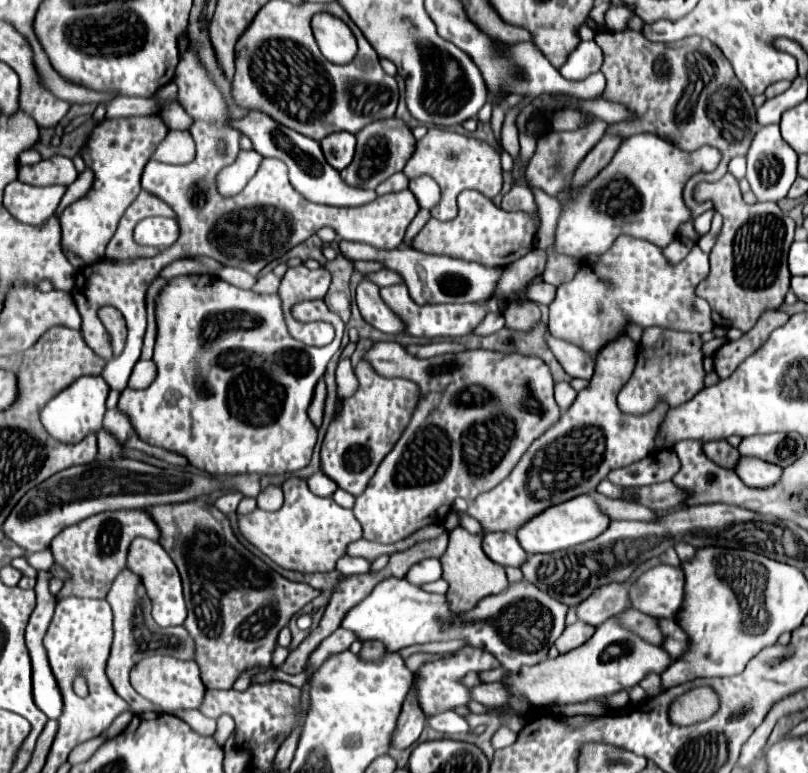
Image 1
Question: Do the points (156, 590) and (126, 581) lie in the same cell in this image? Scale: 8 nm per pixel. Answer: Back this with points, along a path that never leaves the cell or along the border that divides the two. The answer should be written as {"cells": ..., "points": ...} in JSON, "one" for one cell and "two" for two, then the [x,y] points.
{"cells":"two","points":[[126,567],[142,579],[147,596],[149,596],[151,601],[151,614],[155,622],[162,627],[183,625]]}

